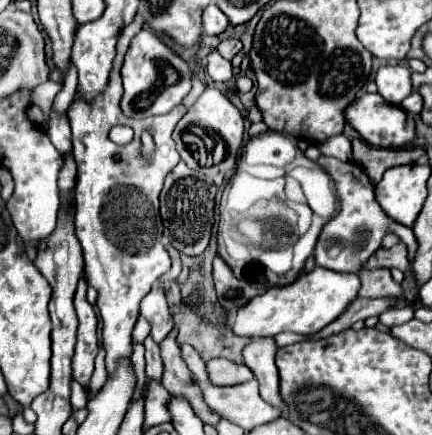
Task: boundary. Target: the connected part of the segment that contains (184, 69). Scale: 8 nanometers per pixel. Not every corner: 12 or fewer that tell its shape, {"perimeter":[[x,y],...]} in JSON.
{"perimeter":[[157,32],[133,36],[121,68],[127,118],[167,114],[191,70]]}

